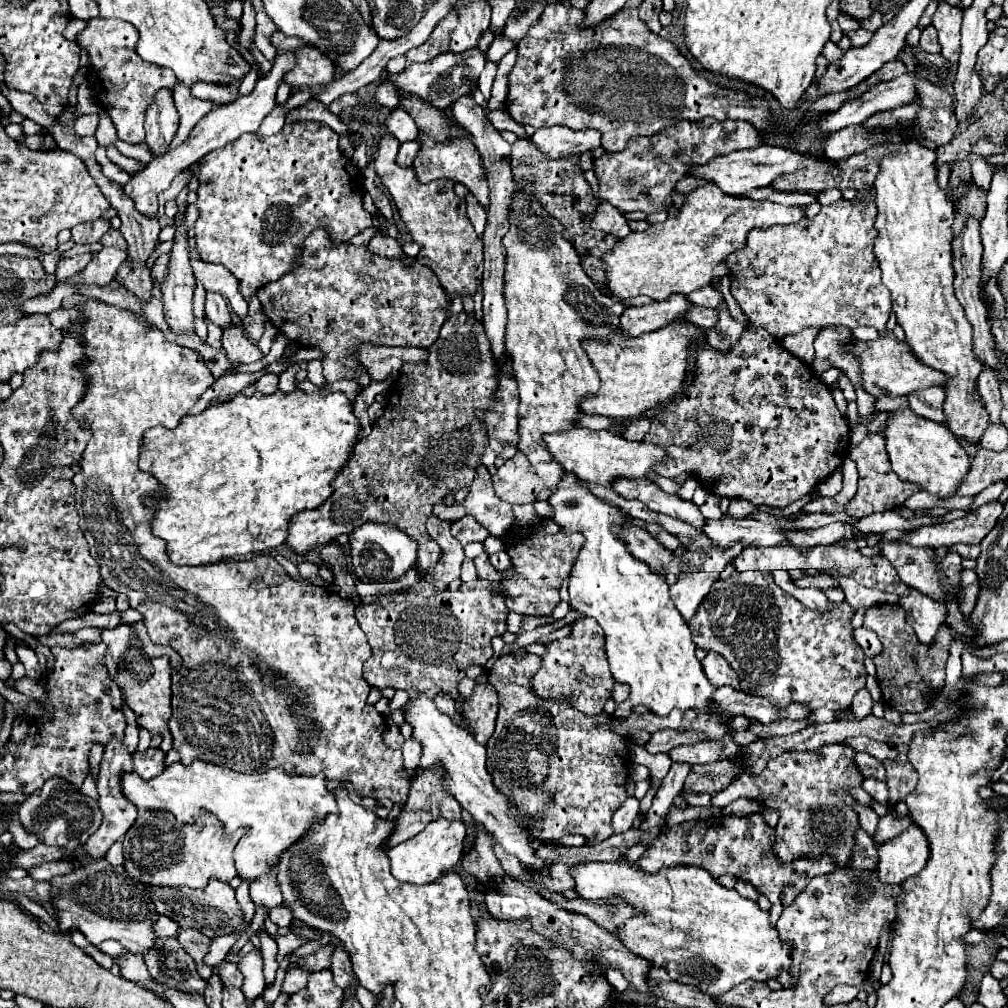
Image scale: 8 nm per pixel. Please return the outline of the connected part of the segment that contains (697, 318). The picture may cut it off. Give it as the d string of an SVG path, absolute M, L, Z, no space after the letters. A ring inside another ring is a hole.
M695 307L685 315L685 319L695 323L695 325L703 325L705 329L711 329L719 321L719 309L715 309L715 307Z

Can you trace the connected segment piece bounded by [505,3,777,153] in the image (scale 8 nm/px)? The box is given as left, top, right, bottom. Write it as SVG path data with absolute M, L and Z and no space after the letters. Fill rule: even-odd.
M563 3L549 5L543 11L543 19L531 27L523 41L519 41L517 63L509 73L505 99L505 107L517 123L533 127L565 125L575 131L597 129L603 135L603 149L611 153L623 151L627 141L633 137L655 135L683 119L743 119L763 133L777 127L775 115L769 107L757 107L751 95L715 85L695 71L691 61L679 51L675 43L649 31L649 27L639 19L639 9L621 9L595 27L579 27L583 17L583 11L571 11ZM571 95L591 95L591 103L575 103Z

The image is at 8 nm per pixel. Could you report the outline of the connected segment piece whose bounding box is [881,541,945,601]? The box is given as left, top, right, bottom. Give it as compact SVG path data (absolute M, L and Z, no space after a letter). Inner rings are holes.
M889 541L883 545L881 553L891 561L891 565L897 569L903 583L945 599L945 591L937 577L937 561L933 561L933 549L927 547L907 547L905 543Z

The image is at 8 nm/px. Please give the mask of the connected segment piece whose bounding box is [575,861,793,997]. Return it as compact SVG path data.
M621 861L611 863L585 863L575 867L575 889L583 899L607 899L621 895L635 907L635 915L617 931L617 937L629 951L649 959L657 967L665 967L677 983L695 985L707 995L723 995L731 987L743 981L765 983L771 977L777 979L781 971L791 971L793 945L779 937L779 931L769 921L769 911L761 909L757 901L739 895L735 889L727 889L703 867L673 867L655 875L641 869L631 869Z

